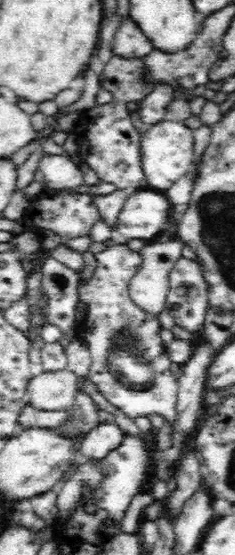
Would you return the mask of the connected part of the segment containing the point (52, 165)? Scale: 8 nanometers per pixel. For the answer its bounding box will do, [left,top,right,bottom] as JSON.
[38,154,83,193]

